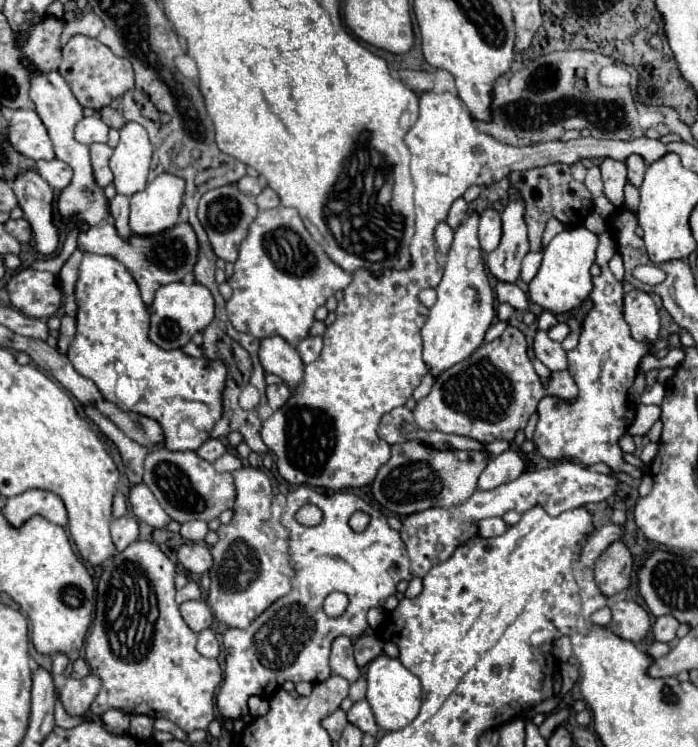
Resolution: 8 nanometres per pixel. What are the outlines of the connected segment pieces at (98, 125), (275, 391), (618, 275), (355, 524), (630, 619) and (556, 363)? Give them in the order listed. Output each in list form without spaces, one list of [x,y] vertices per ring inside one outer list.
[[[96,115],[84,117],[74,129],[74,137],[84,145],[106,143],[108,141],[108,125]]]
[[[282,383],[282,385],[270,385],[268,389],[266,389],[266,397],[268,397],[268,405],[276,411],[276,409],[280,409],[286,401],[288,401],[288,397],[290,397],[290,389]]]
[[[616,252],[608,265],[615,278],[619,281],[622,281],[624,278],[625,269],[620,253]]]
[[[356,511],[352,517],[350,517],[350,521],[348,521],[348,525],[354,529],[354,531],[364,531],[366,527],[368,527],[368,523],[370,523],[370,515],[368,513],[364,513],[364,511]]]
[[[618,601],[610,605],[612,623],[610,629],[628,641],[642,641],[650,629],[650,615],[636,601]]]
[[[538,331],[534,337],[534,355],[552,371],[564,371],[568,361],[566,361],[566,351],[562,349],[560,343],[552,341],[546,331]]]

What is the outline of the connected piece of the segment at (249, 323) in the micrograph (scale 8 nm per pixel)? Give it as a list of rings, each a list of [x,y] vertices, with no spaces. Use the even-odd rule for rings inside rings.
[[[294,207],[266,209],[250,223],[248,235],[240,243],[234,273],[228,279],[234,291],[226,303],[228,319],[242,333],[258,339],[280,335],[296,347],[308,335],[316,309],[336,291],[344,291],[350,281],[352,275],[340,269],[312,239]]]

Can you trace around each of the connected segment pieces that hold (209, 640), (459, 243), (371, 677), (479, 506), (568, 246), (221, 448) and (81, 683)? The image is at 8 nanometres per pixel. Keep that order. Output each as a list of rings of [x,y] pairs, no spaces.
[[[204,629],[202,633],[198,633],[196,649],[204,657],[218,657],[220,655],[220,645],[218,645],[218,641],[210,629]]]
[[[474,211],[468,219],[454,231],[454,243],[448,251],[448,261],[444,267],[444,277],[436,287],[438,299],[430,309],[428,321],[422,327],[424,339],[424,361],[432,375],[440,375],[458,361],[470,357],[484,341],[484,333],[494,319],[494,291],[484,271],[484,259],[478,243],[478,219]]]
[[[378,655],[368,665],[366,681],[368,681],[366,701],[372,707],[376,723],[384,731],[398,731],[406,727],[412,719],[416,719],[420,711],[420,701],[422,701],[422,685],[420,685],[420,679],[414,673],[410,673],[398,659],[392,659],[388,655]]]
[[[560,461],[552,467],[540,469],[540,471],[530,471],[522,473],[516,481],[504,483],[496,489],[490,491],[476,491],[466,503],[458,505],[452,509],[452,513],[462,519],[462,521],[480,521],[486,517],[502,517],[506,511],[518,511],[524,513],[532,509],[536,503],[546,509],[548,515],[560,515],[562,511],[582,507],[586,503],[596,503],[608,499],[612,493],[618,491],[620,481],[612,475],[602,475],[602,473],[592,473],[584,465],[574,463],[574,461]]]
[[[570,227],[562,233],[558,233],[550,245],[544,251],[542,265],[536,273],[536,277],[530,281],[528,297],[530,301],[538,303],[540,307],[552,311],[552,313],[568,313],[584,303],[584,299],[592,291],[592,275],[590,267],[596,259],[596,247],[598,247],[598,235],[588,231],[586,227]]]
[[[208,439],[196,453],[198,453],[202,459],[214,463],[214,461],[216,461],[218,457],[222,457],[226,451],[228,451],[228,447],[224,445],[224,441],[220,441],[220,439]]]
[[[86,675],[84,679],[68,679],[60,691],[60,699],[70,715],[86,715],[92,701],[96,699],[102,683],[96,675]]]

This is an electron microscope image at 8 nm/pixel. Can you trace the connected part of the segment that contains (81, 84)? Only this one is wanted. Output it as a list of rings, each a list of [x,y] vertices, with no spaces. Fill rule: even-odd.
[[[74,35],[62,49],[62,65],[60,75],[72,89],[74,97],[82,107],[102,109],[112,103],[112,99],[122,97],[126,91],[134,87],[134,71],[132,63],[126,57],[116,57],[106,45],[98,39]]]

